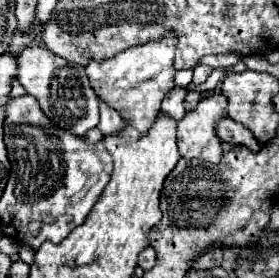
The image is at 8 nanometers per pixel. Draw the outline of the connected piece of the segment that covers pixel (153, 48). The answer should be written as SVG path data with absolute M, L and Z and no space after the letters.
M174 31L164 33L160 41L150 41L140 47L130 47L118 53L112 59L90 61L86 65L86 75L90 77L90 85L98 97L108 101L114 109L120 111L122 119L130 121L140 133L146 133L154 123L154 117L160 111L160 103L166 93L174 87L174 53L176 53L178 37Z

